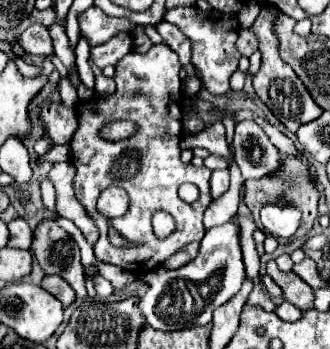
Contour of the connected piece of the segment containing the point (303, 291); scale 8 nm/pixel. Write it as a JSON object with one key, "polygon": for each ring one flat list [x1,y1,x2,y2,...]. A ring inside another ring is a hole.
{"polygon":[[268,261,266,273,282,287,286,301,294,303,302,311,310,311,314,307,312,287,308,287,308,283,304,283,296,273,292,273,292,271,288,271,288,273,280,271,274,261]]}

